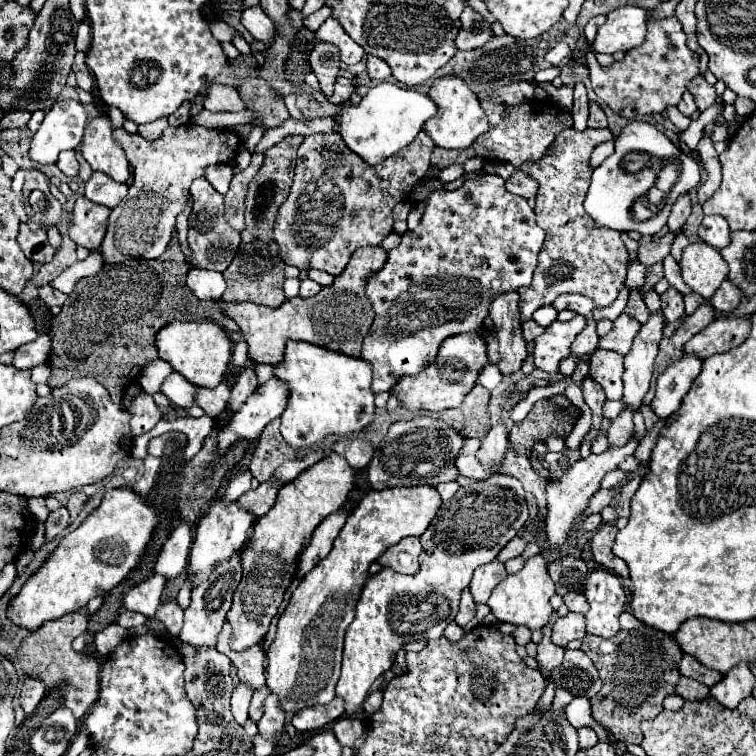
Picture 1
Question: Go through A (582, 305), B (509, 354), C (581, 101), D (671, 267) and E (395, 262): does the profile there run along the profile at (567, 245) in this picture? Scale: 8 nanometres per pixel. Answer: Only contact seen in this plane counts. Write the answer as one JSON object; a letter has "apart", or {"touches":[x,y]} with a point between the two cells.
{"A":{"touches":[575,293]},"B":{"touches":[518,307]},"C":{"touches":[578,130]},"D":"apart","E":{"touches":[538,252]}}

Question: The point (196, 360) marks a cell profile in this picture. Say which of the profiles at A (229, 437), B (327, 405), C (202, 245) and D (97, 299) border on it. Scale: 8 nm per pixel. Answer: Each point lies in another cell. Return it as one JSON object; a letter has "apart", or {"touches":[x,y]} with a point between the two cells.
{"A":"apart","B":"apart","C":"apart","D":{"touches":[184,321]}}

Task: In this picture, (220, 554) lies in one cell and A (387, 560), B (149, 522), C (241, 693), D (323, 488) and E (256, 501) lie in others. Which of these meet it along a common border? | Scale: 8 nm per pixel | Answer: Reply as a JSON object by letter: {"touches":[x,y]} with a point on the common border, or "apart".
{"A":"apart","B":"apart","C":"apart","D":{"touches":[250,536]},"E":{"touches":[246,509]}}

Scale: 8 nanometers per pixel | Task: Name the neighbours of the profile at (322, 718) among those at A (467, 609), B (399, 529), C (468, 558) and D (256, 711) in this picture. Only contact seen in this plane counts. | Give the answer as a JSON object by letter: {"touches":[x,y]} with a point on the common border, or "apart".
{"A":"apart","B":{"touches":[314,704]},"C":{"touches":[343,703]},"D":"apart"}

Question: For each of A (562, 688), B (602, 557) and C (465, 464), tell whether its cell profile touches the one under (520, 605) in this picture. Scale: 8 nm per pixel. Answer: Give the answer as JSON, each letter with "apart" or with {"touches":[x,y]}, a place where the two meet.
{"A":"apart","B":"apart","C":"apart"}

